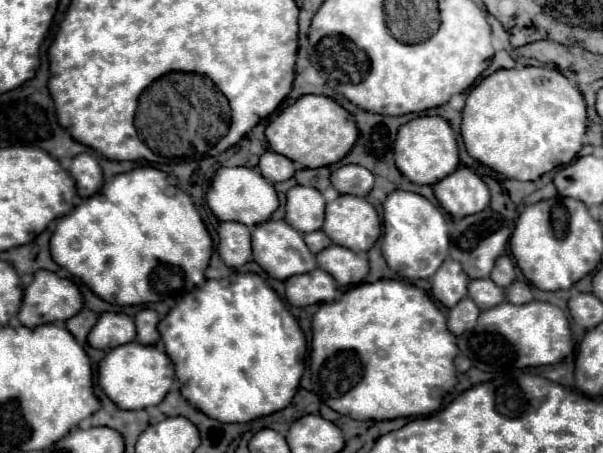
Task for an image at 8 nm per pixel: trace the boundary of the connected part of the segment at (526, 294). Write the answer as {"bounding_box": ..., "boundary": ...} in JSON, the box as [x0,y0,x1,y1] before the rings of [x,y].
{"bounding_box":[505,280,533,304],"boundary":[[[515,280],[507,292],[505,292],[507,300],[513,302],[513,304],[525,304],[525,302],[531,302],[533,300],[533,294],[531,294],[531,288],[525,280]]]}

